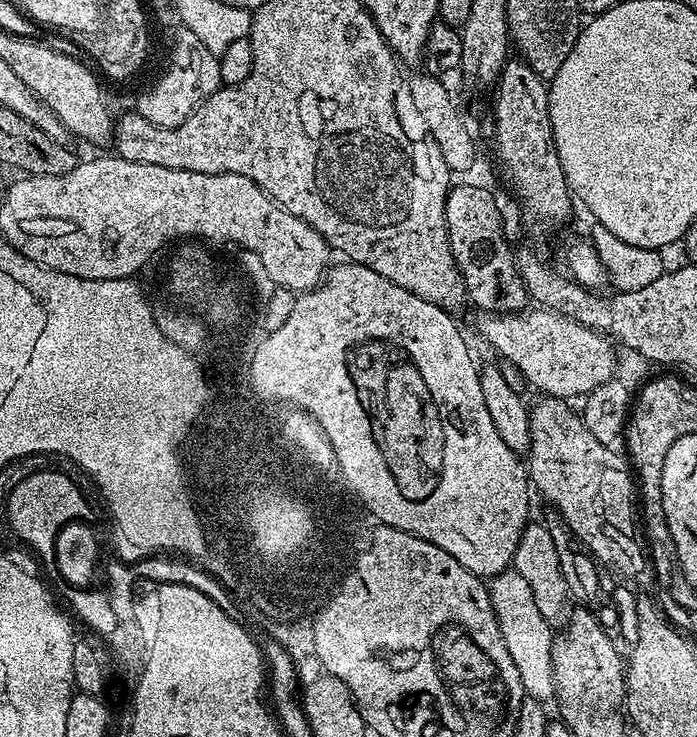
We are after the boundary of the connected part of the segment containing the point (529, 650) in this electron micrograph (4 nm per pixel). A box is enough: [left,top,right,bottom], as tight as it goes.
[490,570,555,702]

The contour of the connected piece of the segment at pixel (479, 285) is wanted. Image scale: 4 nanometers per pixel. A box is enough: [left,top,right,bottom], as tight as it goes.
[446,184,528,314]

